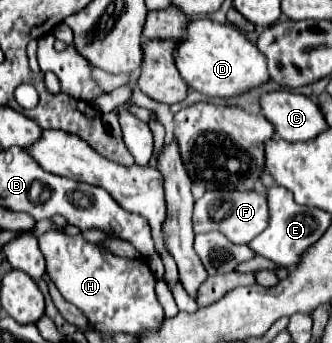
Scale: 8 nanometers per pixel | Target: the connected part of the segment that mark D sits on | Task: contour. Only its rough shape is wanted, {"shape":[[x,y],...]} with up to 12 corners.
{"shape":[[191,19],[175,67],[223,99],[269,79],[261,51],[233,25]]}

